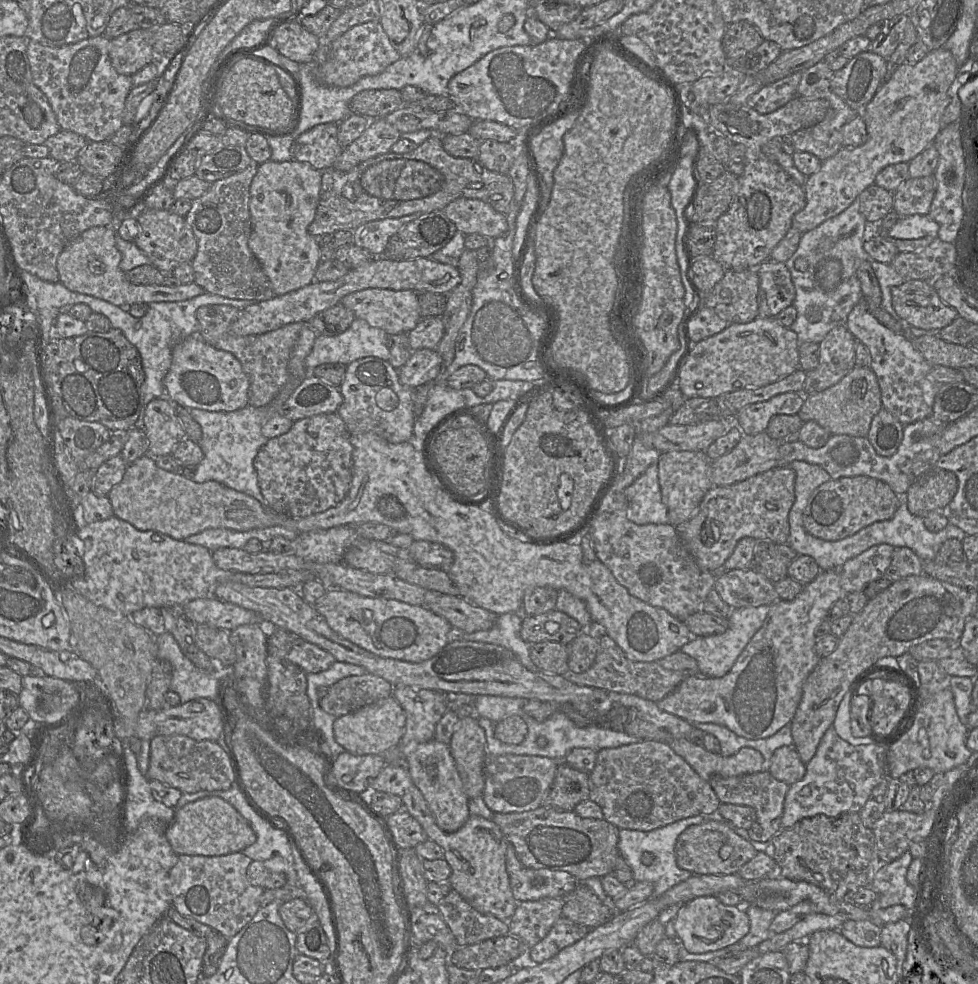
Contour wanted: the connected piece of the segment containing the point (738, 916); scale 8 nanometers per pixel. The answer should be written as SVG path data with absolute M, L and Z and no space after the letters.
M715 896L698 897L681 905L674 920L676 937L687 952L703 954L731 946L749 931L749 918L744 906L727 906Z

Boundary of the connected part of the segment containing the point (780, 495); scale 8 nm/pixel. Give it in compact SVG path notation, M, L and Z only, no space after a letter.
M778 466L728 486L713 486L703 497L693 516L676 526L680 538L700 568L713 571L724 565L742 538L785 544L790 533L789 513L795 502L796 474L788 466Z

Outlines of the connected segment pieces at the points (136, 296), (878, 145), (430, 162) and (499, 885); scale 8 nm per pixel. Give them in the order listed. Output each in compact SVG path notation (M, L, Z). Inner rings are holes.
M111 225L91 227L75 237L57 258L59 281L73 292L103 299L128 312L129 306L135 303L183 301L206 292L195 282L179 286L131 283L119 267L122 255L116 246L115 237L116 231Z
M940 47L928 54L916 64L902 64L880 86L871 101L864 107L864 119L867 139L855 148L842 148L833 157L822 162L820 169L808 176L804 186L806 206L792 220L792 228L801 233L815 229L847 209L859 195L873 185L877 174L886 166L901 162L909 163L913 158L932 144L939 134L941 119L949 105L949 88L956 78L958 65L953 54Z
M432 135L408 153L390 151L369 158L348 172L334 168L321 171L320 199L308 232L314 237L321 237L340 230L354 231L375 220L443 211L458 198L484 201L507 215L514 197L514 185L510 177L488 170L477 158L450 155L443 148L442 135Z
M414 784L402 795L402 802L404 809L420 823L428 839L433 840L443 849L444 859L452 870L448 880L450 887L457 891L478 912L508 922L514 914L518 902L513 897L506 869L506 852L509 843L500 828L490 819L470 815L466 823L459 830L455 832L443 831L437 825L421 791Z

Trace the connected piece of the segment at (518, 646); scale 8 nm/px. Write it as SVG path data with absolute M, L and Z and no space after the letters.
M508 612L499 615L492 628L465 633L464 637L467 640L501 645L511 650L525 668L528 670L538 670L530 656L531 644L524 641L520 635L522 620L522 613Z

